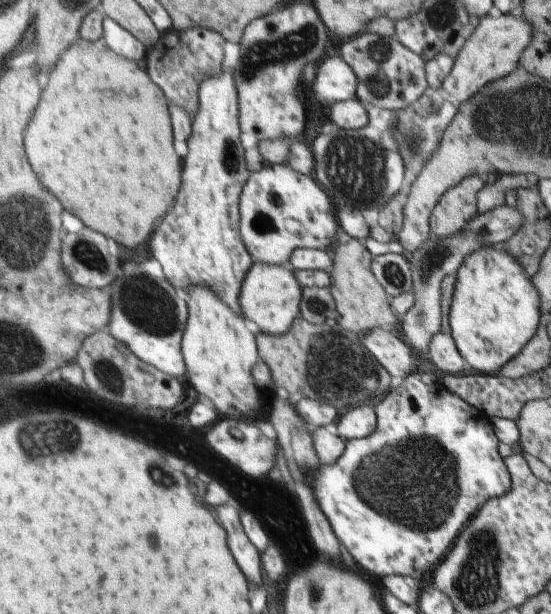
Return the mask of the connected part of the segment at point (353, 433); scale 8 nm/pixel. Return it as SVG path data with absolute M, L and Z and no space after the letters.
M361 404L340 412L335 422L336 434L344 442L351 439L362 439L373 432L376 422L374 408Z

